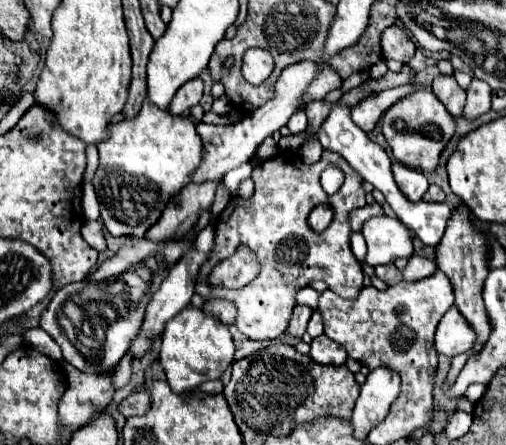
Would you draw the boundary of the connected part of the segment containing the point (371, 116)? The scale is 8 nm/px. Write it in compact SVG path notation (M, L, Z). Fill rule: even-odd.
M406 84L406 86L398 86L398 88L390 88L390 90L382 90L378 94L370 94L368 98L364 98L360 102L360 106L356 106L352 110L352 120L356 126L360 126L366 134L374 130L374 126L378 124L378 120L384 116L384 112L396 104L400 98L406 98L408 94L422 90L422 88L430 88L428 84Z

